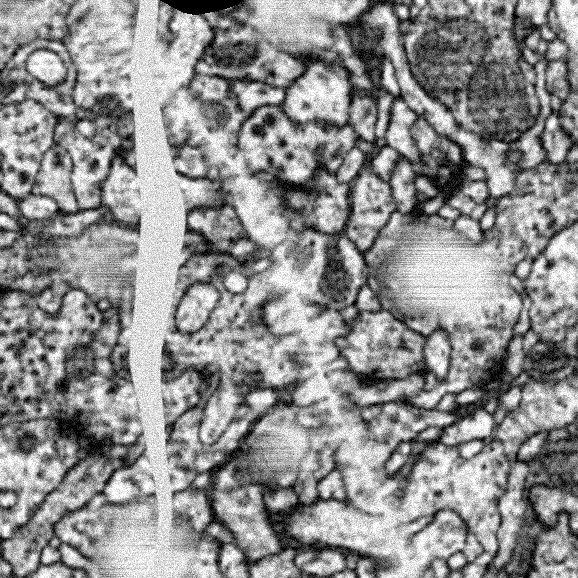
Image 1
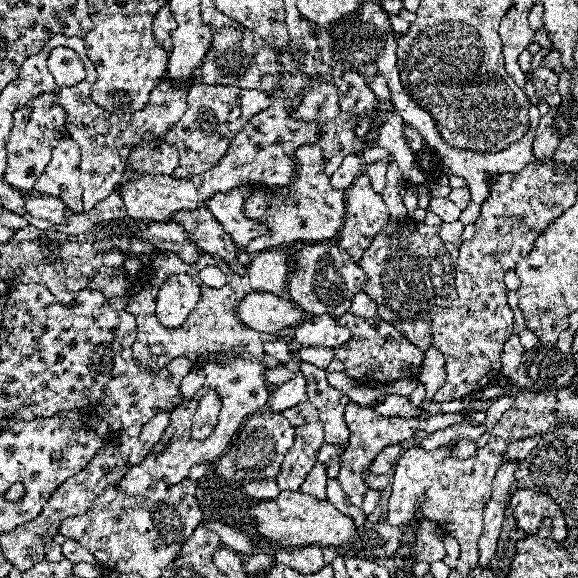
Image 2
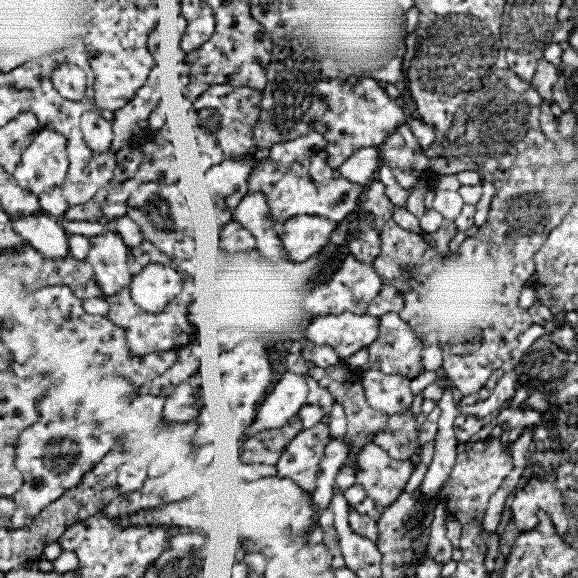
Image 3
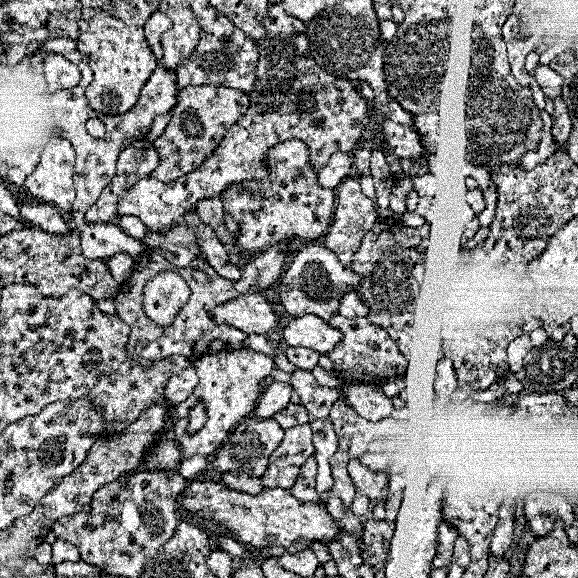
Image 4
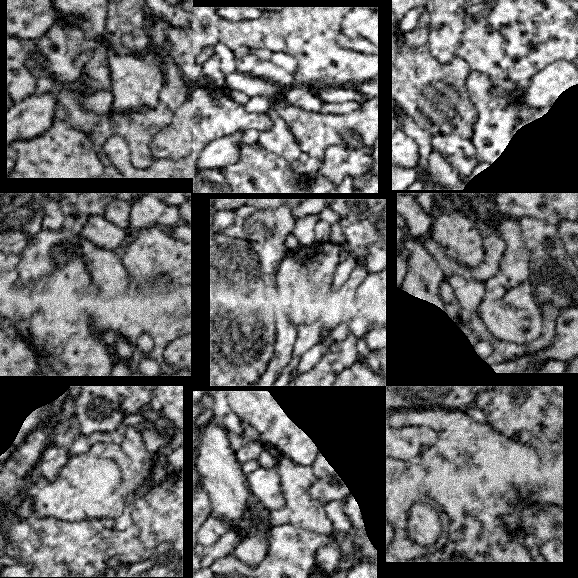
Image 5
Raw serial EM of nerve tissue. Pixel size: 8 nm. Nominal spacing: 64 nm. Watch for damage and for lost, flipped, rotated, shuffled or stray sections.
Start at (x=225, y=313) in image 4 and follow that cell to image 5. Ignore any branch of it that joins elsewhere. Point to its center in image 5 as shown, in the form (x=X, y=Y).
(x=105, y=268)

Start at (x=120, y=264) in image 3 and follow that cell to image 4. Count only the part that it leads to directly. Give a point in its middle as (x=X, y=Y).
(x=121, y=265)

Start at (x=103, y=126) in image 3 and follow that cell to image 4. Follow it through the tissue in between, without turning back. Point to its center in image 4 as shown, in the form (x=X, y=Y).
(x=96, y=127)

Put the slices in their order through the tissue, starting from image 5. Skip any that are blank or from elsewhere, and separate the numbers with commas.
5, 1, 2, 4, 3

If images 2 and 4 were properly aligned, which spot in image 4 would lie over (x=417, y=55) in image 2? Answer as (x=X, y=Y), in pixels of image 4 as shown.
(x=404, y=54)

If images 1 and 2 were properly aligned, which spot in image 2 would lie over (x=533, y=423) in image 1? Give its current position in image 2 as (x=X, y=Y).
(x=525, y=429)

